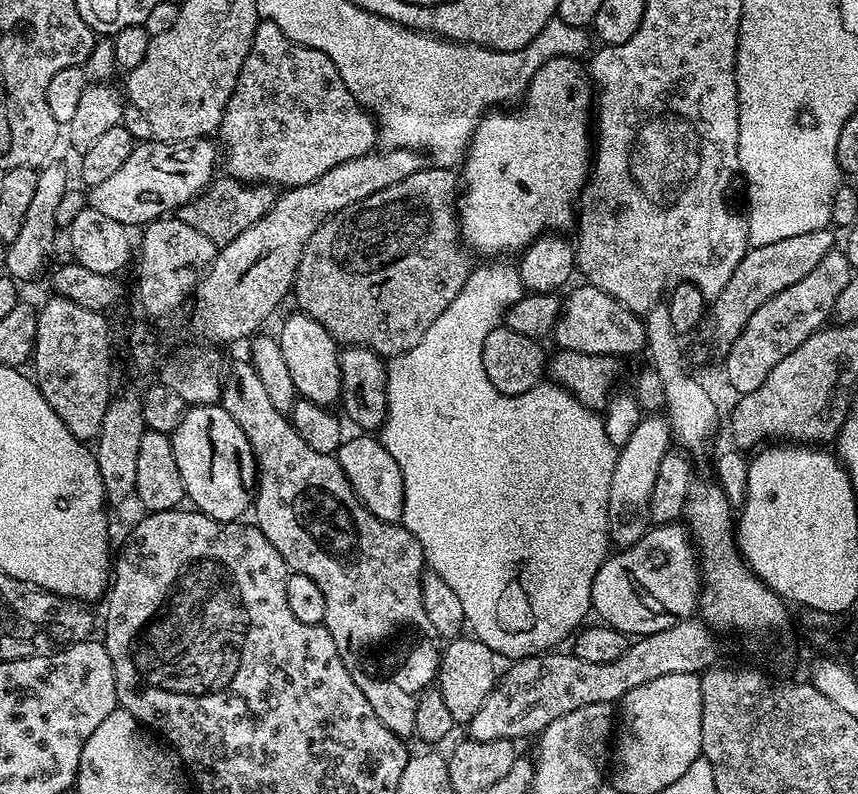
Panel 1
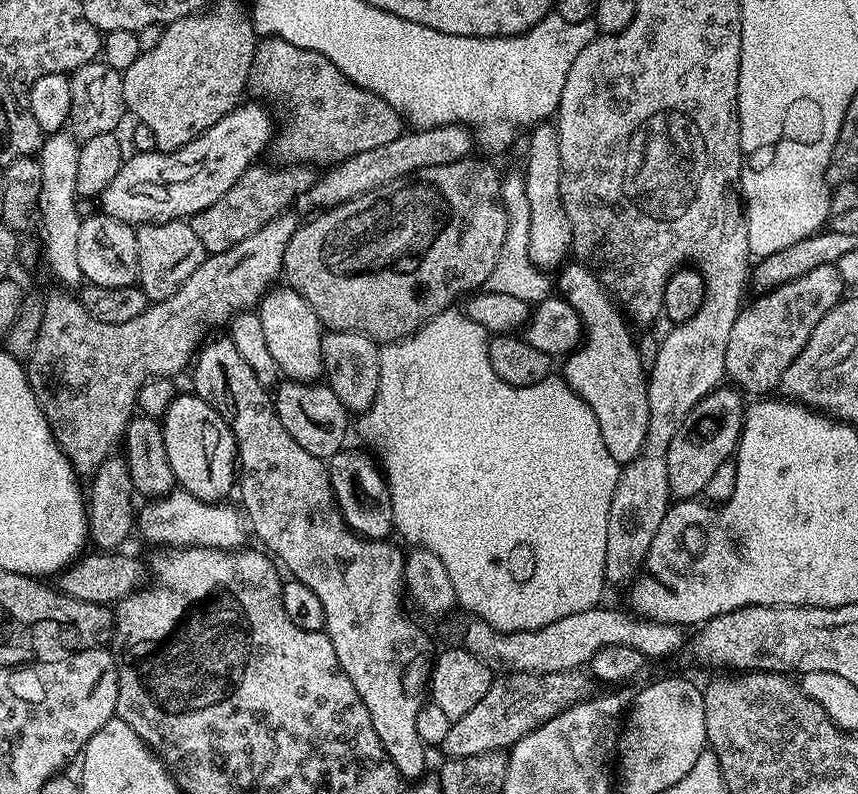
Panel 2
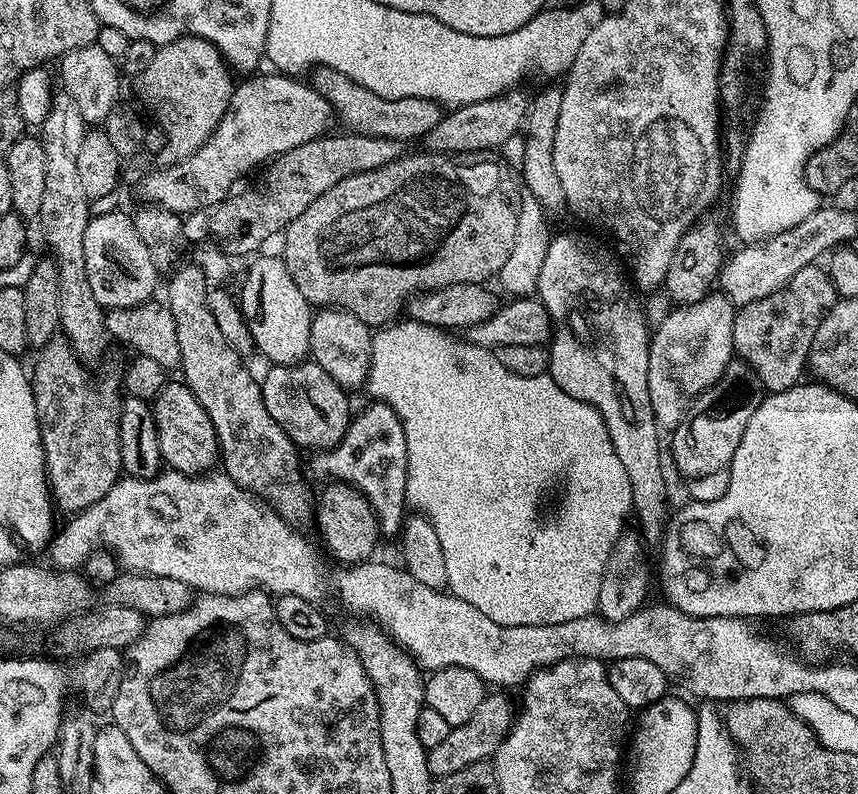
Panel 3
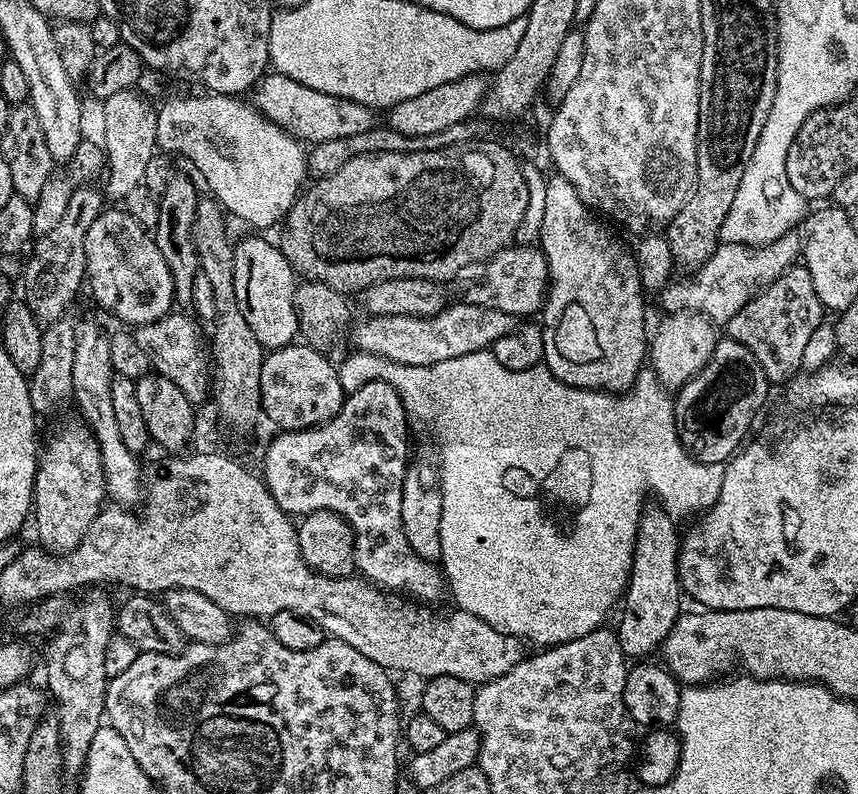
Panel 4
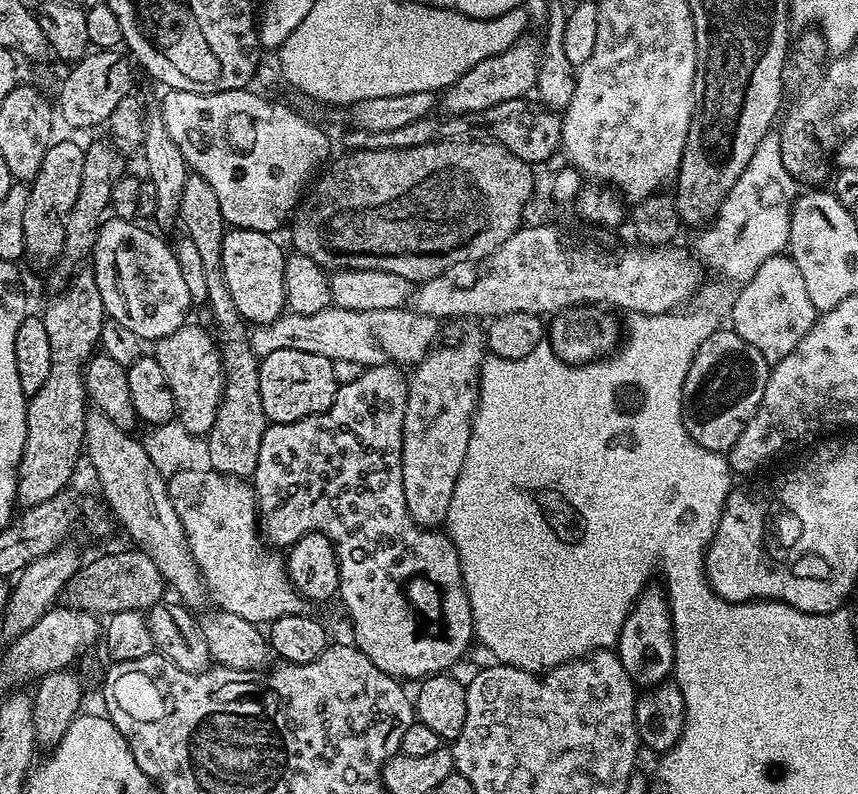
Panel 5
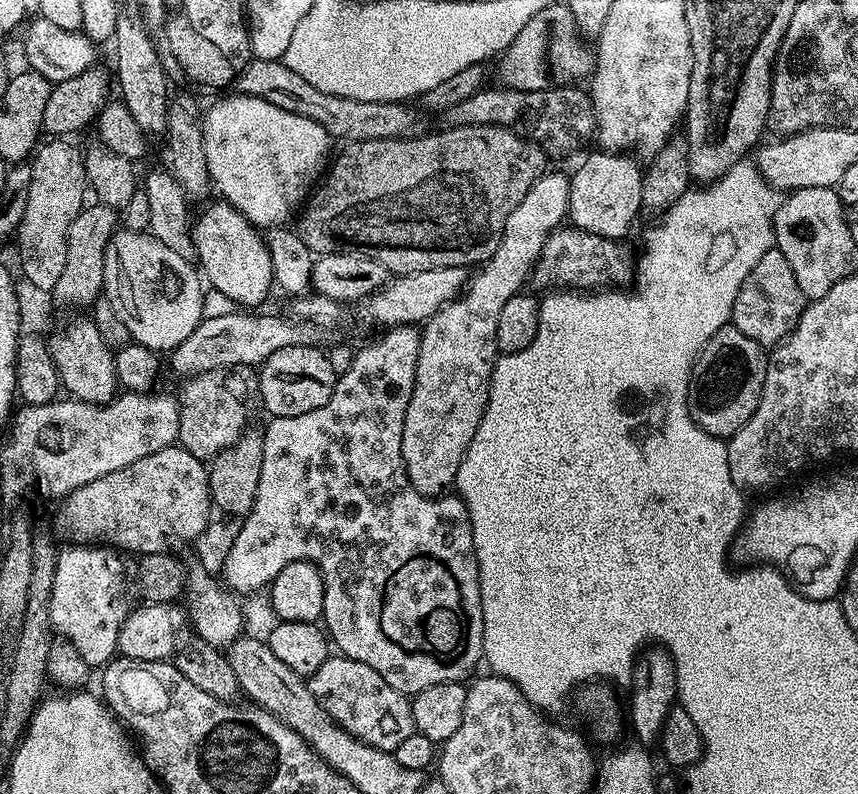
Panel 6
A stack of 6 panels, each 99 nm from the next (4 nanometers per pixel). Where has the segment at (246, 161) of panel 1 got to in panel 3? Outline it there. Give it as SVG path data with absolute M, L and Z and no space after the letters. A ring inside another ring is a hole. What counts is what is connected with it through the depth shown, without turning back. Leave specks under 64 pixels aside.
M317 67L311 76L312 87L328 99L339 123L341 120L344 123L343 127L350 132L376 138L394 138L395 140L415 142L424 137L434 126L438 126L438 122L446 115L445 109L432 100L382 98L378 94L374 94L374 90L366 90L366 86L346 78L346 74L333 68Z

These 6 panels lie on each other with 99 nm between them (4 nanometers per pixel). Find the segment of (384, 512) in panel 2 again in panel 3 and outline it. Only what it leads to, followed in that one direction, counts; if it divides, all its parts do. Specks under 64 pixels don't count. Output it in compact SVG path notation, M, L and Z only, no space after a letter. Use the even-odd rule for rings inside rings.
M328 482L323 485L324 493L319 493L314 504L314 524L320 527L320 536L328 547L328 552L340 566L362 564L376 548L378 521L370 502L351 484Z

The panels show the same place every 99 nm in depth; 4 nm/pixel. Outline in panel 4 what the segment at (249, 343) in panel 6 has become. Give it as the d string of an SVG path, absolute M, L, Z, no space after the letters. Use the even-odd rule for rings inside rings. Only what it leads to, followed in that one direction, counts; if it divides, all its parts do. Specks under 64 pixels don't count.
M463 302L449 303L447 308L433 316L365 315L363 319L351 325L351 347L406 366L430 366L434 362L462 358L462 354L491 349L498 338L510 334L510 330L518 323L517 317L502 310L490 310L490 306L474 306Z

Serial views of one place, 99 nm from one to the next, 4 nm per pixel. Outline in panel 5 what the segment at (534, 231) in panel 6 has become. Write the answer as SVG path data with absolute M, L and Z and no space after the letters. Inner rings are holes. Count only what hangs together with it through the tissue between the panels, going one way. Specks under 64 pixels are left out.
M472 328L462 333L453 344L442 344L433 347L411 369L402 422L402 490L406 494L406 510L410 510L410 518L414 518L418 527L433 530L439 529L447 521L456 479L458 474L462 474L462 462L466 462L472 418L480 404L480 367L486 355L486 336L481 329L479 332Z

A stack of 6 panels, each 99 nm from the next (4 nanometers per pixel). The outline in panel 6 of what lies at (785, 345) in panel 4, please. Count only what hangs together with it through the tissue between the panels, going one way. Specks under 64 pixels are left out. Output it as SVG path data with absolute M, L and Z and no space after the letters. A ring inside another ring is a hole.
M777 248L762 254L758 262L754 262L754 270L742 282L742 290L738 290L738 298L734 298L734 310L731 323L746 338L758 342L761 348L768 350L791 334L798 318L806 307L806 297L794 279L794 270L790 270L790 262Z

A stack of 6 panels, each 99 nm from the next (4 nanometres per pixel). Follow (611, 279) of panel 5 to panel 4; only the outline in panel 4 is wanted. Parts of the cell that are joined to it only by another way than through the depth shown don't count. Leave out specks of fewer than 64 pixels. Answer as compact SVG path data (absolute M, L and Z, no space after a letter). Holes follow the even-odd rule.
M793 230L787 232L774 242L769 244L761 244L759 246L749 246L746 244L729 244L721 242L716 245L712 257L704 263L701 268L695 269L691 273L689 280L680 281L678 278L673 279L663 292L659 293L658 300L665 308L665 313L674 312L701 312L703 316L707 316L713 324L717 326L727 325L730 318L734 318L734 314L738 314L738 310L742 310L742 306L746 306L746 302L750 302L750 298L754 298L763 288L768 288L776 281L787 268L793 267L801 259L802 256L802 236L799 231ZM531 244L509 246L496 252L489 260L466 266L454 278L461 301L474 306L490 306L517 318L532 318L541 311L548 294L548 263L543 251Z

